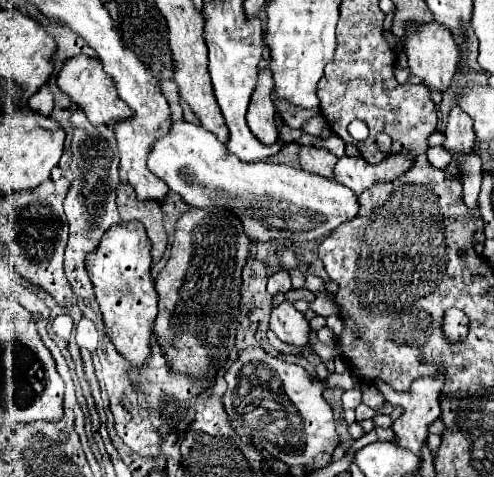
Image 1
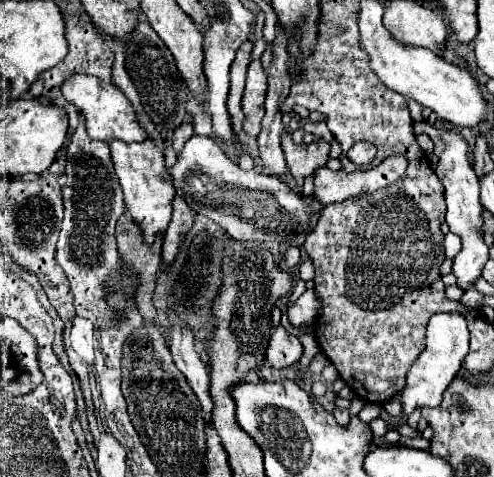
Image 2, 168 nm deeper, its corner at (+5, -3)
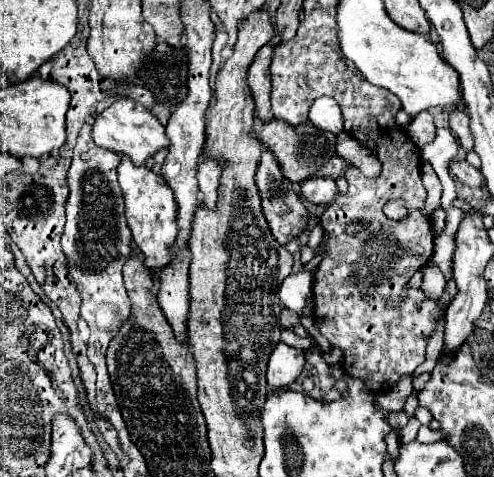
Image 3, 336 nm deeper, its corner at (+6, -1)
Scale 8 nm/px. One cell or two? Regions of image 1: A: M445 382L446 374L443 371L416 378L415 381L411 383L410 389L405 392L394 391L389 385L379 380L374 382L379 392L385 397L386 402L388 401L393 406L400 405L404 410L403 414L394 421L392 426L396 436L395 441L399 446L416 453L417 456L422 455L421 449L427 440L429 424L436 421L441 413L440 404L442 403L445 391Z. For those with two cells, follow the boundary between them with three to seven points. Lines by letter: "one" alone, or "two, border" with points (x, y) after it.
A: one

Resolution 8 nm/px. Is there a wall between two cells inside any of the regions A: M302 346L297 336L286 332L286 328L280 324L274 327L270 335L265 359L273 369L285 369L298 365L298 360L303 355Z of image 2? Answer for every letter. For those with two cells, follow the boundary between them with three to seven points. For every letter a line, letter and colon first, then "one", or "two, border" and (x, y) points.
A: one

